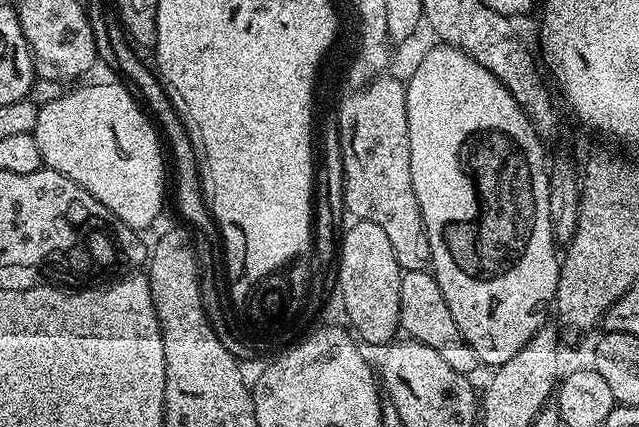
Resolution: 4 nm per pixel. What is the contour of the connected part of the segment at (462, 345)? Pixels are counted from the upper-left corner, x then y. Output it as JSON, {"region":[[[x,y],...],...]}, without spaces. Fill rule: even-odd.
{"region":[[[410,271],[400,279],[400,329],[411,340],[426,343],[426,347],[438,351],[444,362],[450,363],[454,371],[472,375],[478,368],[476,352],[470,343],[458,331],[458,323],[454,323],[454,315],[450,315],[450,307],[446,307],[446,299],[438,287],[435,276],[428,271]]]}

